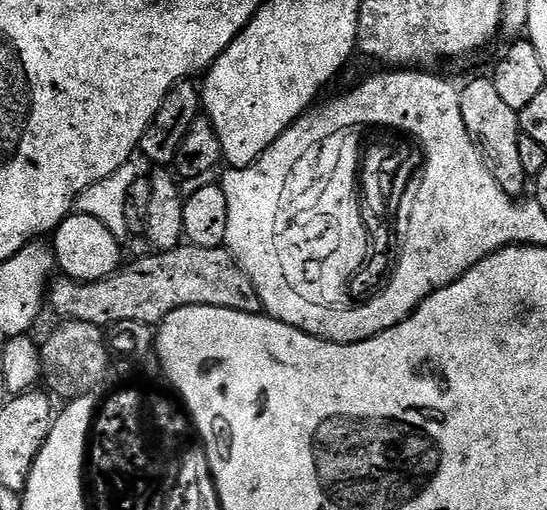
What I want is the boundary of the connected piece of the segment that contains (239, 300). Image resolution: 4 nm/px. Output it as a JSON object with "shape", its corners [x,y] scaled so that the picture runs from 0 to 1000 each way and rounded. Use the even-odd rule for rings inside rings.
{"shape":[[[333,476],[324,488],[272,494],[272,504],[256,504],[250,512],[229,518],[177,551],[133,551],[130,543],[104,541],[93,553],[84,576],[86,596],[104,614],[104,624],[119,629],[148,629],[166,637],[192,639],[199,629],[219,624],[249,624],[261,629],[305,629],[316,614],[327,614],[333,602],[406,602],[444,614],[475,614],[475,588],[464,571],[464,559],[442,531],[442,524],[415,486],[386,488],[362,484],[349,476]]]}

